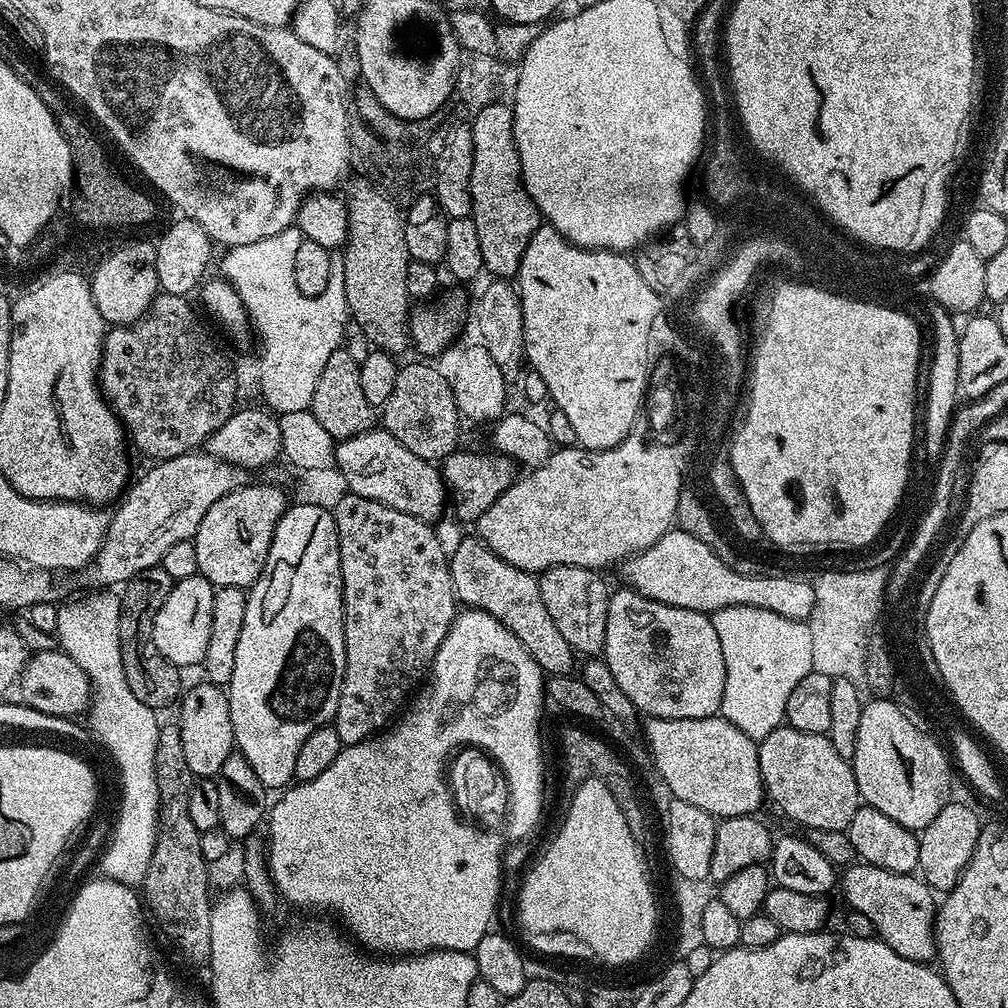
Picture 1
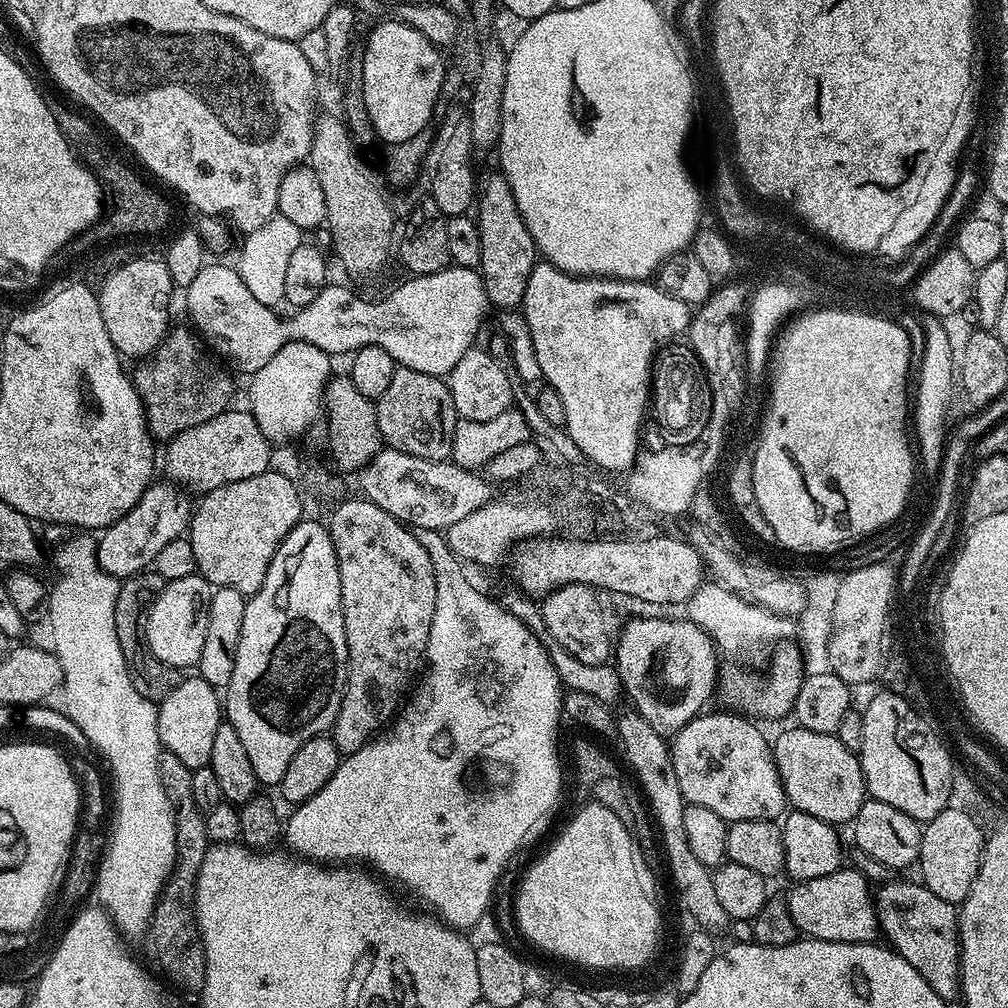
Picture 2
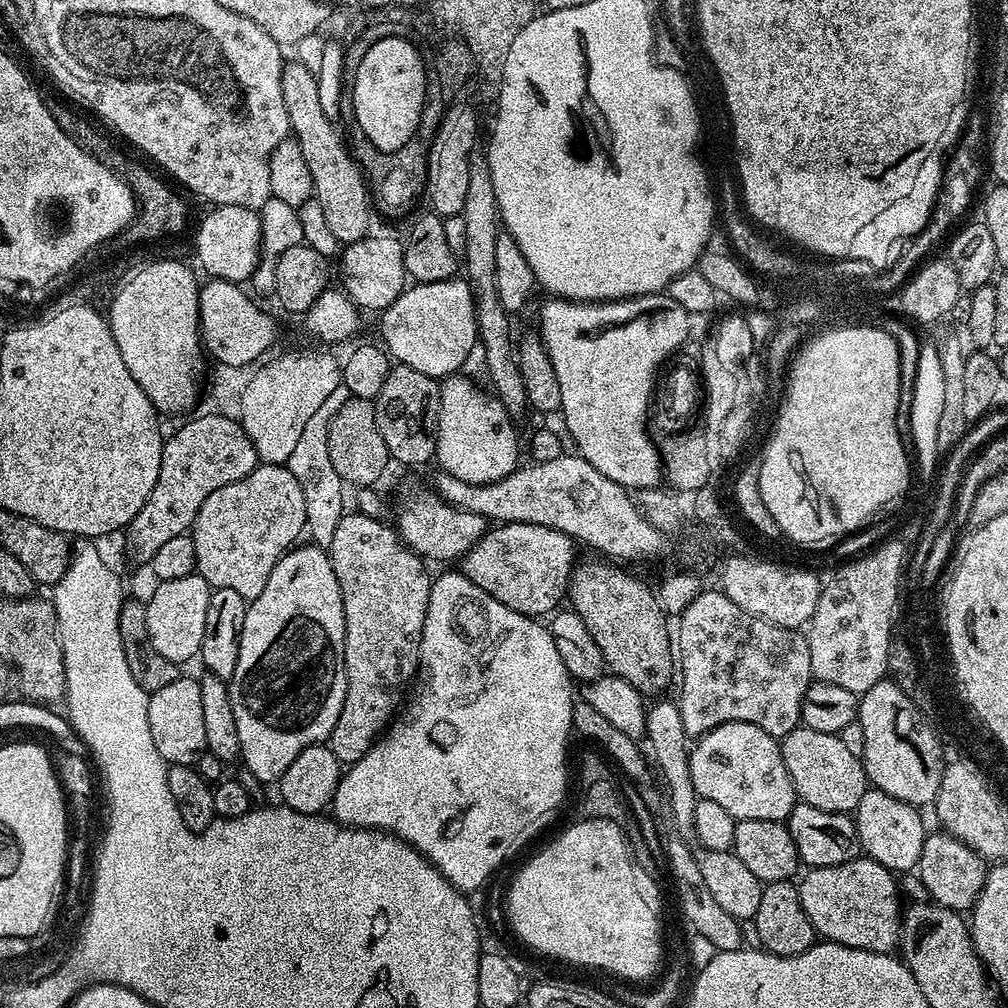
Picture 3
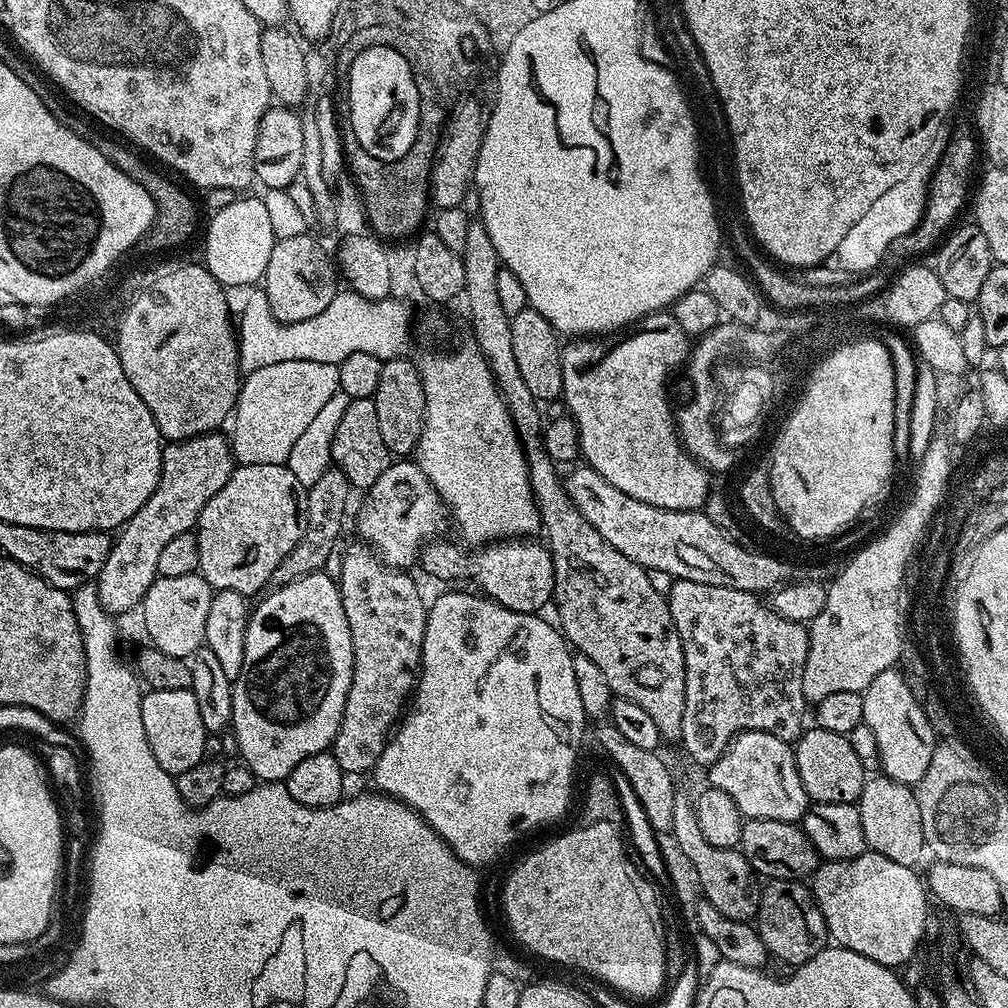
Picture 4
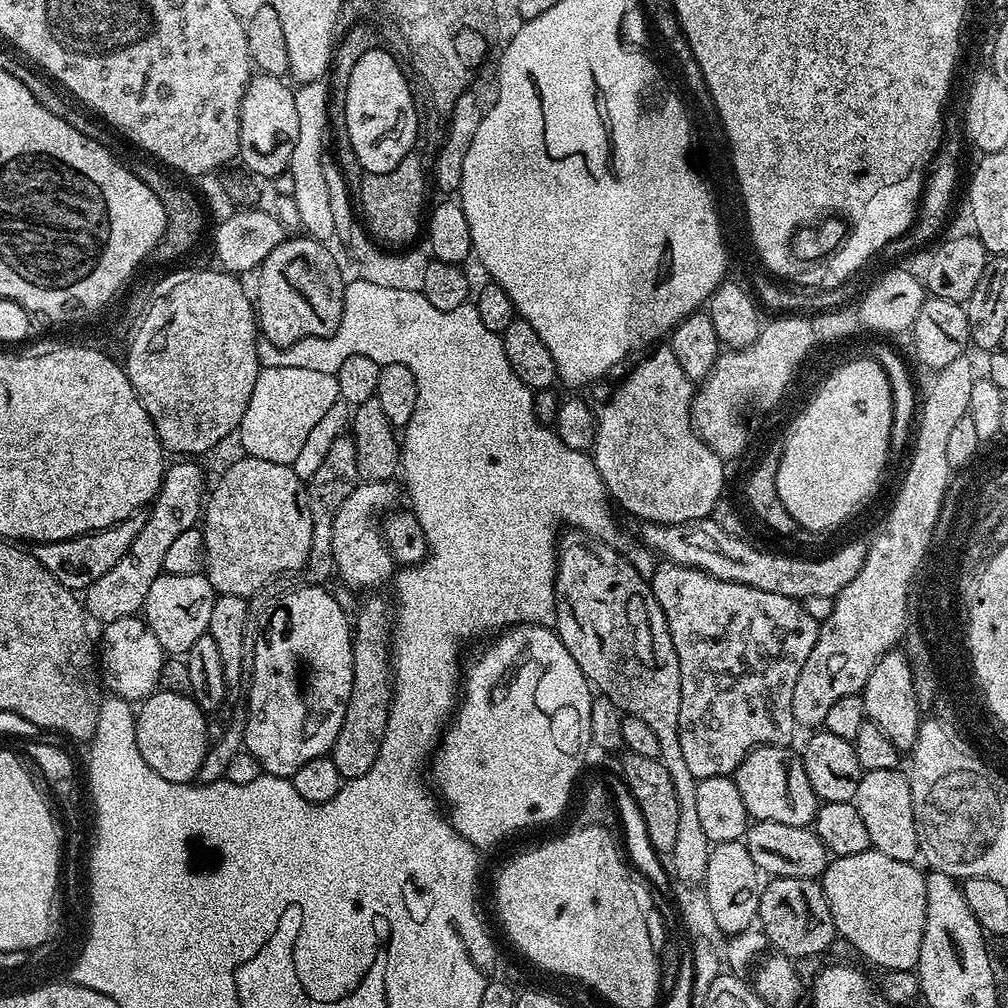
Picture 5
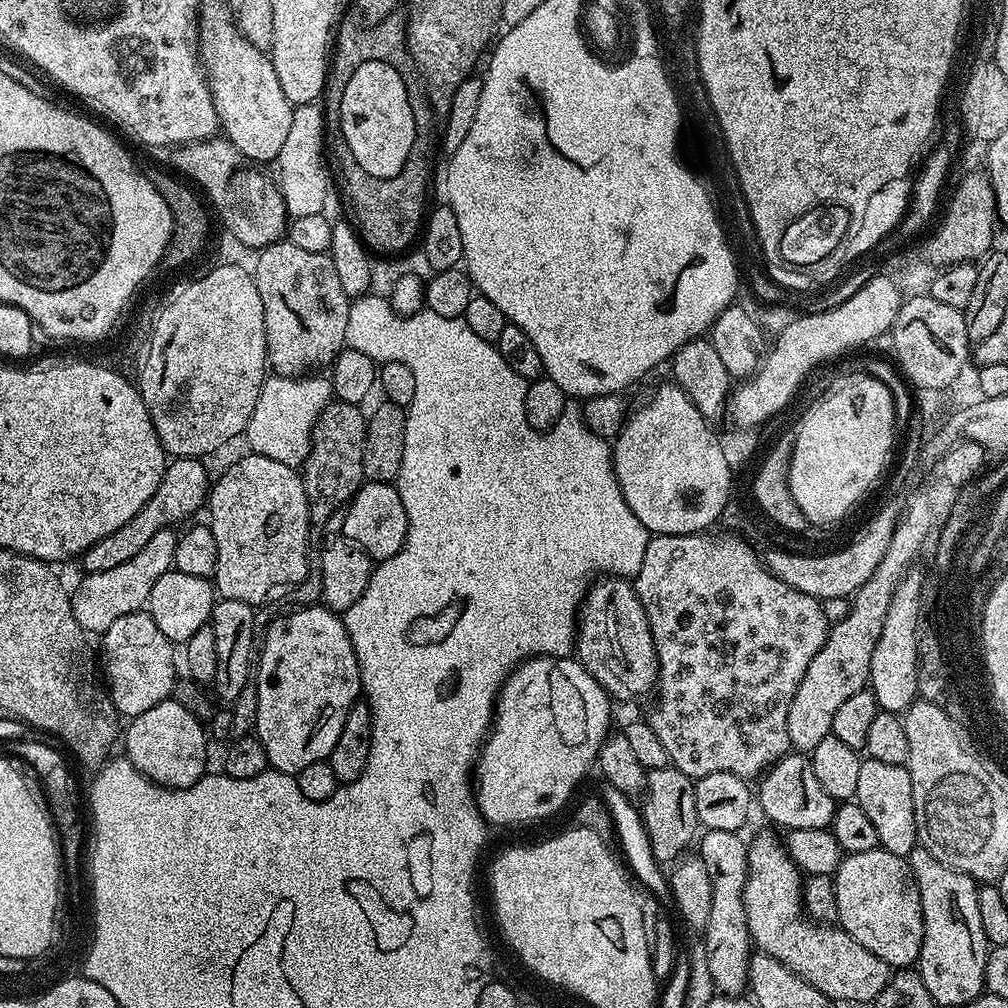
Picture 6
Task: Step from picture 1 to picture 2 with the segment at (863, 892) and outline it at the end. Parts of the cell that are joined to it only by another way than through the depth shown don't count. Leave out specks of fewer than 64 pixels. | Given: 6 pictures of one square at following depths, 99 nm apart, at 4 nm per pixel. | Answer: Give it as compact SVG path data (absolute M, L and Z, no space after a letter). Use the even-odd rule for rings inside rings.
M892 880L874 892L876 922L881 933L888 935L887 943L926 982L938 998L952 1002L960 996L960 926L957 905L934 894L924 883L912 880Z

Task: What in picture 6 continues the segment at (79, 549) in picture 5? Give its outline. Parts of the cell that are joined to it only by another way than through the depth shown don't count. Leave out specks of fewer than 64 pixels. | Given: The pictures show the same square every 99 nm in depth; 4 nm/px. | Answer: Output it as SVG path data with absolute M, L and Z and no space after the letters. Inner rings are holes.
M176 458L165 467L164 477L158 486L158 490L154 490L154 494L150 498L150 502L146 502L146 506L142 506L142 510L138 510L138 514L134 514L134 518L130 518L130 522L126 522L126 526L118 526L118 530L114 530L114 534L106 534L106 538L102 538L98 542L94 542L94 546L90 546L82 557L84 563L83 571L101 572L102 570L114 570L114 566L122 566L126 562L130 562L130 558L134 558L134 554L138 554L142 550L142 546L146 546L146 542L150 542L150 538L154 538L154 534L158 534L158 530L169 526L183 525L187 516L192 516L196 511L203 509L206 504L206 497L210 492L210 479L204 473L205 461L200 458Z

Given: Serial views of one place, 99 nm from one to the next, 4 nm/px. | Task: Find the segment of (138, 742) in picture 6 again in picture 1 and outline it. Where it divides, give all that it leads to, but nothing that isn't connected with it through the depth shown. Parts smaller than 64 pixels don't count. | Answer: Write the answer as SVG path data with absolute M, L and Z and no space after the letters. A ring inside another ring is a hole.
M199 682L183 693L179 701L180 720L178 727L182 738L182 755L190 765L193 777L216 778L222 770L222 762L234 750L234 726L230 722L230 702L223 687L207 682Z

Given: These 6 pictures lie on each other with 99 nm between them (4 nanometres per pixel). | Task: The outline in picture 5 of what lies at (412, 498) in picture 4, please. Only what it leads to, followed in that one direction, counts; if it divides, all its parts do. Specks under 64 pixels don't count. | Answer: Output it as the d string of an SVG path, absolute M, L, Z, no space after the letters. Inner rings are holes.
M360 482L338 506L332 523L332 562L337 577L341 576L352 588L376 590L379 584L393 579L394 561L382 535L382 524L378 517L385 510L391 509L396 500L395 483ZM392 504L392 505L391 505ZM384 508L384 509L383 509ZM381 511L381 512L380 512ZM380 512L380 513L379 513ZM376 515L377 520L376 520Z

